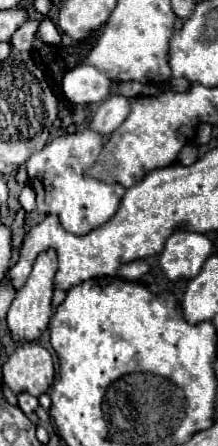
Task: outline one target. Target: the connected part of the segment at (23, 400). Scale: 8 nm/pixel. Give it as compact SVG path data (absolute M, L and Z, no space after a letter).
M19 393L17 401L19 401L19 407L23 409L23 413L31 413L31 411L35 411L39 407L39 401L29 393Z

